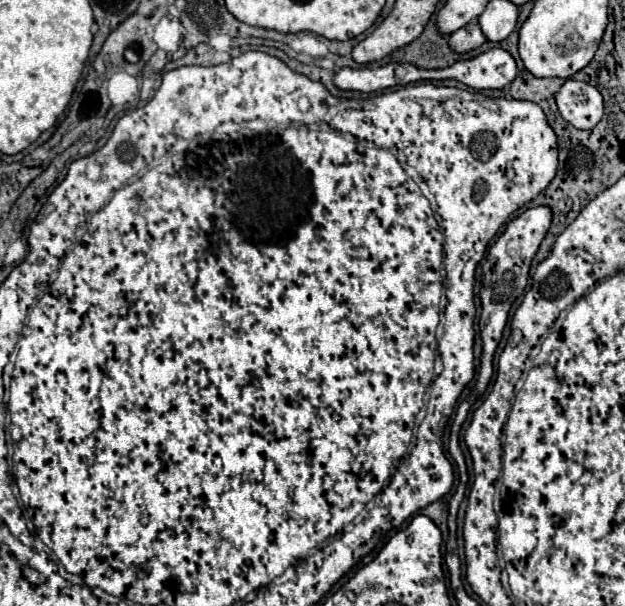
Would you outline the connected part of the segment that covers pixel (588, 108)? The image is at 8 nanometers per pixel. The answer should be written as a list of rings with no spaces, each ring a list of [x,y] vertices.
[[[567,79],[555,99],[561,117],[577,129],[593,129],[603,117],[603,95],[585,81]]]

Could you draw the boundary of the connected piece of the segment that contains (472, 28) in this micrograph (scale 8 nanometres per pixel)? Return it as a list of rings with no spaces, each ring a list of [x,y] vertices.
[[[473,19],[465,27],[457,29],[453,35],[449,35],[449,45],[457,53],[467,53],[467,51],[471,51],[475,47],[481,47],[485,41],[487,39],[485,39],[485,35],[483,35],[477,19]]]

